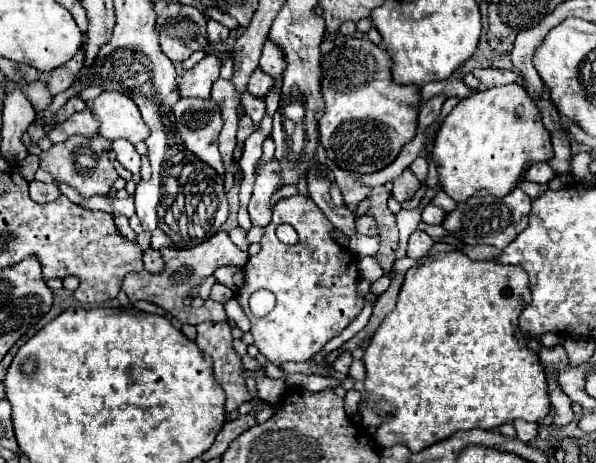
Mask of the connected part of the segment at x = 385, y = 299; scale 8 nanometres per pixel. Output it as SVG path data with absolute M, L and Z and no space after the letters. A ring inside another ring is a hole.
M390 273L390 275L392 275L390 287L388 287L388 289L380 295L380 299L376 301L376 305L374 305L374 313L372 313L368 325L366 325L356 337L352 337L352 339L350 339L340 351L344 351L344 349L354 351L356 347L360 347L362 341L366 341L368 337L372 337L374 331L378 329L378 325L382 323L382 319L384 319L384 317L396 307L396 299L398 299L398 293L400 293L400 287L402 287L402 281L404 281L404 275L394 275L394 273Z

